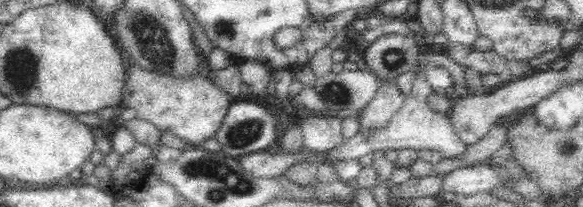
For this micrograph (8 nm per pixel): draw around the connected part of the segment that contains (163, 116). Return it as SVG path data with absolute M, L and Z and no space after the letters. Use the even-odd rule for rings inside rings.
M127 58L125 87L122 103L135 109L136 116L152 123L161 132L168 132L187 142L192 147L216 137L222 129L223 119L235 98L223 88L207 78L193 77L191 80L176 80L174 77L161 75L137 67Z

